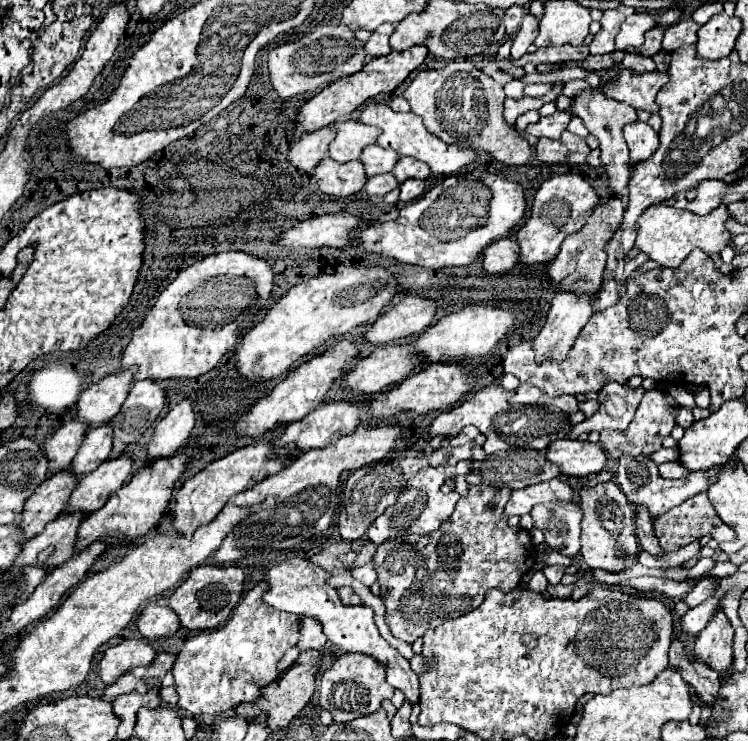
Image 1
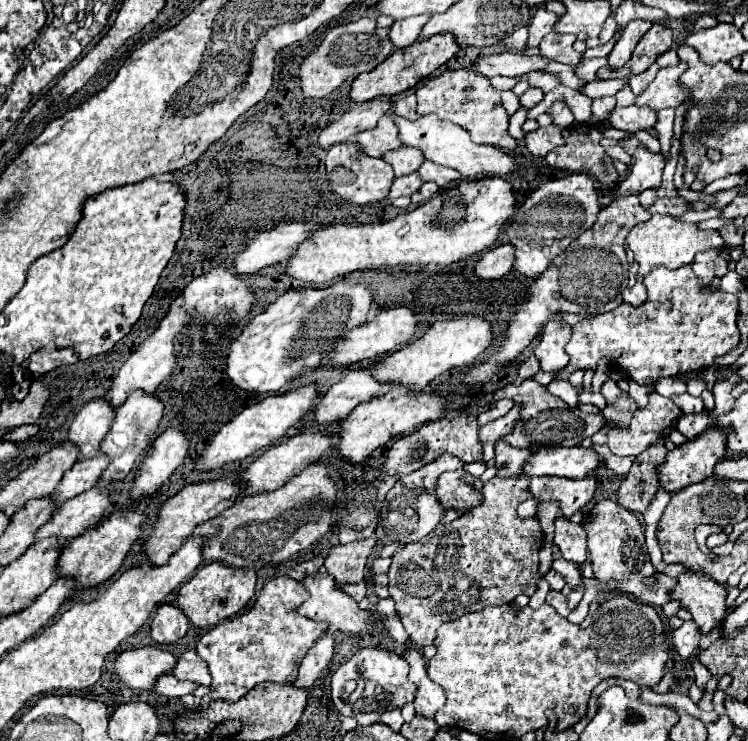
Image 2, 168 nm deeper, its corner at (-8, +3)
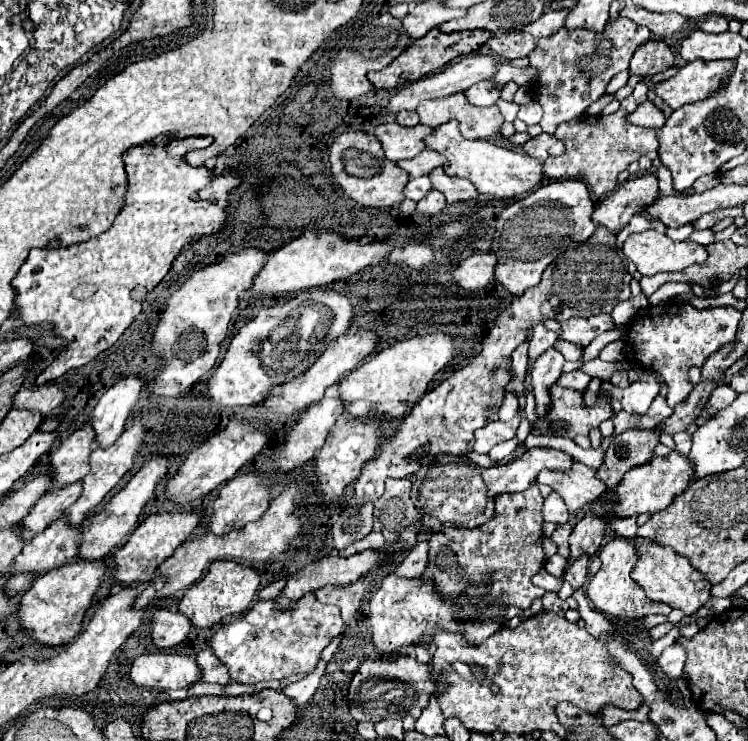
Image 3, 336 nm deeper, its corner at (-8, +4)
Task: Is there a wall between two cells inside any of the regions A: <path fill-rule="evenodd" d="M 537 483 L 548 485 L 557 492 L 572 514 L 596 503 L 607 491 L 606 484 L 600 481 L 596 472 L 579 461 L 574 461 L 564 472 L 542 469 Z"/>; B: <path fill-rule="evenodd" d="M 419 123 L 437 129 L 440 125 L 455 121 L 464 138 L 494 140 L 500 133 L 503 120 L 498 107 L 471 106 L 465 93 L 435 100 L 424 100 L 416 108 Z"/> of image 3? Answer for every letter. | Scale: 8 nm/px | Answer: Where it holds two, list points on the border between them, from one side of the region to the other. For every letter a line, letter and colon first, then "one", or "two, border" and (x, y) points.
A: one
B: one

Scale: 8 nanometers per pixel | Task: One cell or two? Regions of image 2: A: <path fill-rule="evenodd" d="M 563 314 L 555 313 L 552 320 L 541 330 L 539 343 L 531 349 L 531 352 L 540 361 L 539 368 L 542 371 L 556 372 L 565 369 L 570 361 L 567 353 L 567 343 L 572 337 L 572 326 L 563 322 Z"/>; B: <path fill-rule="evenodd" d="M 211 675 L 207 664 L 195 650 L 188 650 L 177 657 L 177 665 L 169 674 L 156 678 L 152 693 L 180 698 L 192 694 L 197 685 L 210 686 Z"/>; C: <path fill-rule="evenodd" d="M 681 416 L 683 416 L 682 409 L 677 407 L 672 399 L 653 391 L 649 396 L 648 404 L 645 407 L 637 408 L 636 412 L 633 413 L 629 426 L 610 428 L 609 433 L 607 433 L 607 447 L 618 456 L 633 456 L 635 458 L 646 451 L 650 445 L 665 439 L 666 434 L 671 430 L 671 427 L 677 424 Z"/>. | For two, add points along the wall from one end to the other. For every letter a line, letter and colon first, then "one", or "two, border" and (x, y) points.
A: one
B: two, border (168, 674), (193, 681), (197, 684)
C: one

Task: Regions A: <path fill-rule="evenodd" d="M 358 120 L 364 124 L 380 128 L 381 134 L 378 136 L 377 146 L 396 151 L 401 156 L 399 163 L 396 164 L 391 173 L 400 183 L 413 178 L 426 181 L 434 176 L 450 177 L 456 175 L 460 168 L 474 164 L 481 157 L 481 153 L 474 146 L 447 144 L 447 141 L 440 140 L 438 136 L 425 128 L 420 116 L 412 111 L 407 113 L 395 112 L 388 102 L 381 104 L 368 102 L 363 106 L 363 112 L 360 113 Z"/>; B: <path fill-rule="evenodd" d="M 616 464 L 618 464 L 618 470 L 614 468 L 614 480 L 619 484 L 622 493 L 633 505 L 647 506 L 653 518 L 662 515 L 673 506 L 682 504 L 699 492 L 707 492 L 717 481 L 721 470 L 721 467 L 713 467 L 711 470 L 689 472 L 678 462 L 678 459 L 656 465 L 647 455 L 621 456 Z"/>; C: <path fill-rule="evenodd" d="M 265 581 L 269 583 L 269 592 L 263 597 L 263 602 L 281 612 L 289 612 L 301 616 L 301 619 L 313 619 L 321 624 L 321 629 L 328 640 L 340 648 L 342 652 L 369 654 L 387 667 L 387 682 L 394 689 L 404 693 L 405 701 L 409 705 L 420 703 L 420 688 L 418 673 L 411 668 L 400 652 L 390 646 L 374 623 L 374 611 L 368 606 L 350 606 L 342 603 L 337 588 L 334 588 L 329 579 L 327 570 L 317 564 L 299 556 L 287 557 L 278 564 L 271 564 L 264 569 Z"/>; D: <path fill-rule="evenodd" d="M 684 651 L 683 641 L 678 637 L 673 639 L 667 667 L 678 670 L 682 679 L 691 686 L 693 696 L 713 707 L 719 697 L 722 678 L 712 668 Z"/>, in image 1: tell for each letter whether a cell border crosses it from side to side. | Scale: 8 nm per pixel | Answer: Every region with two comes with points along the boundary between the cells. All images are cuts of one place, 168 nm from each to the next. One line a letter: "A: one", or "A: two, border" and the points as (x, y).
A: two, border (401, 157), (406, 155), (423, 161), (434, 175)
B: two, border (658, 465), (658, 472), (666, 479), (677, 479), (690, 473)
C: one
D: one

